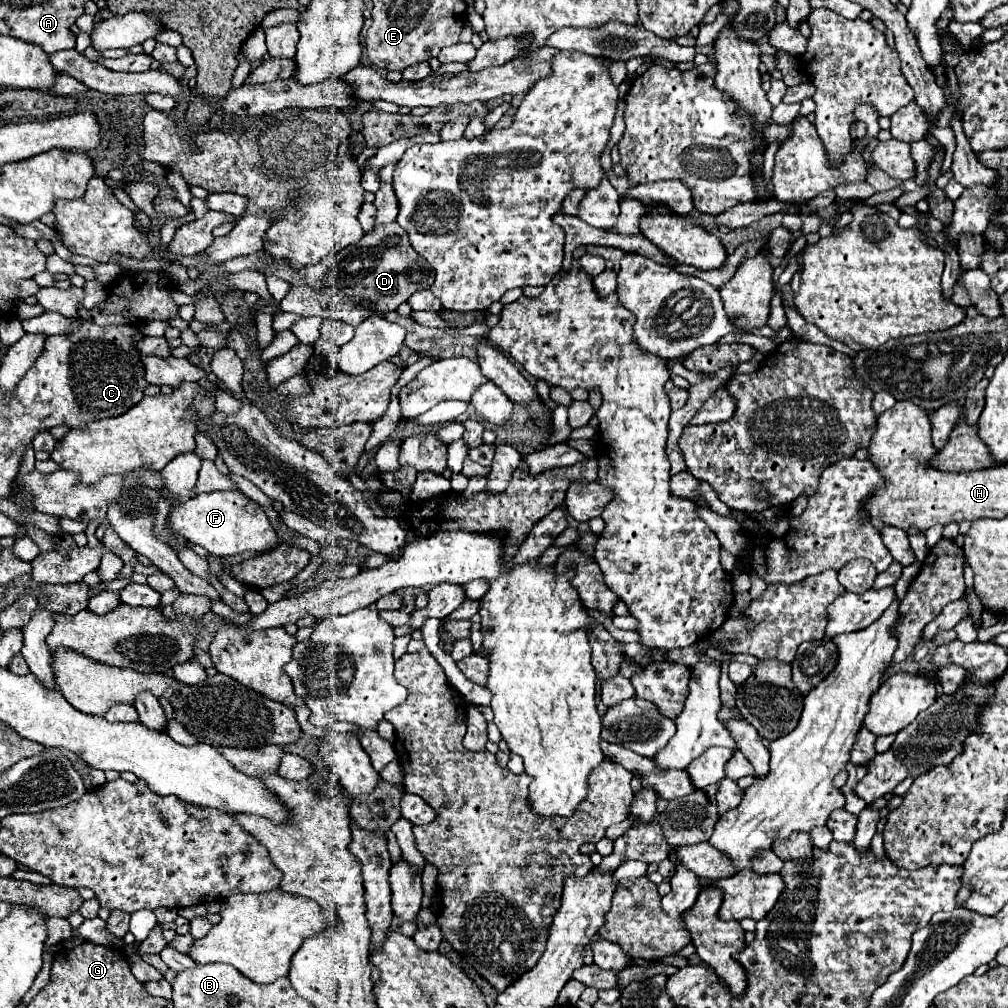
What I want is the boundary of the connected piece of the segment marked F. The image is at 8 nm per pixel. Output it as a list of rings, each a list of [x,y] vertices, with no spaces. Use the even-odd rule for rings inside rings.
[[[212,491],[212,493],[200,493],[184,503],[176,503],[170,509],[168,525],[174,533],[182,535],[188,543],[204,547],[208,553],[218,557],[236,555],[242,551],[266,551],[274,543],[278,543],[278,537],[264,513],[264,509],[246,497],[242,491]]]

